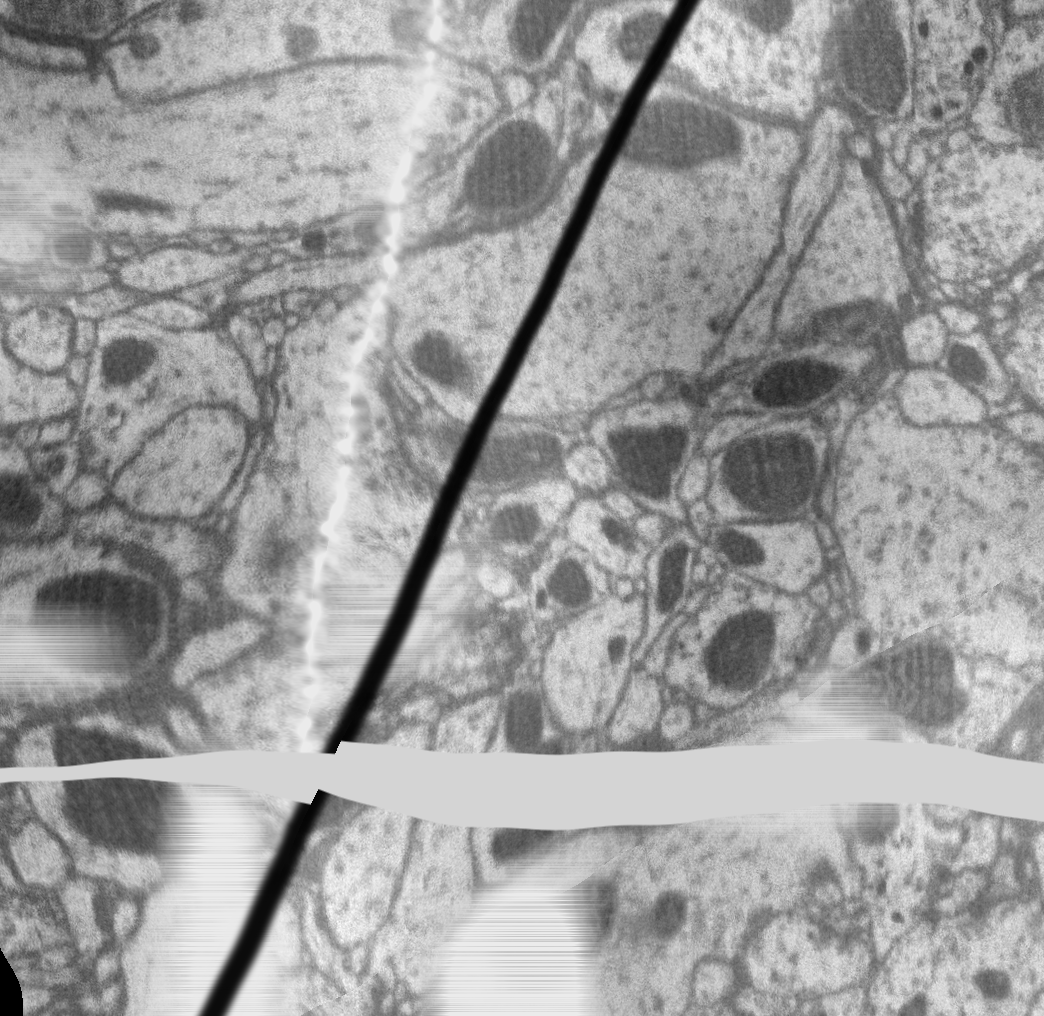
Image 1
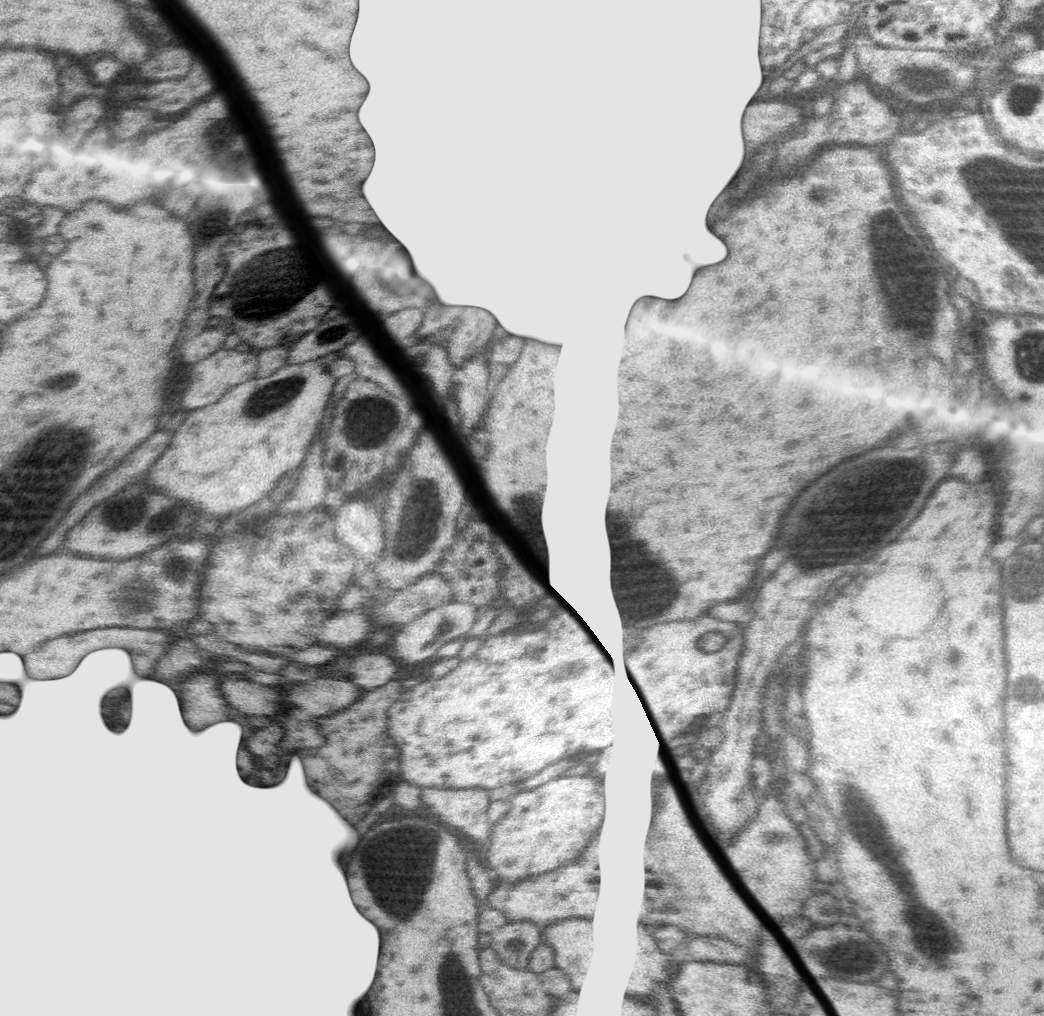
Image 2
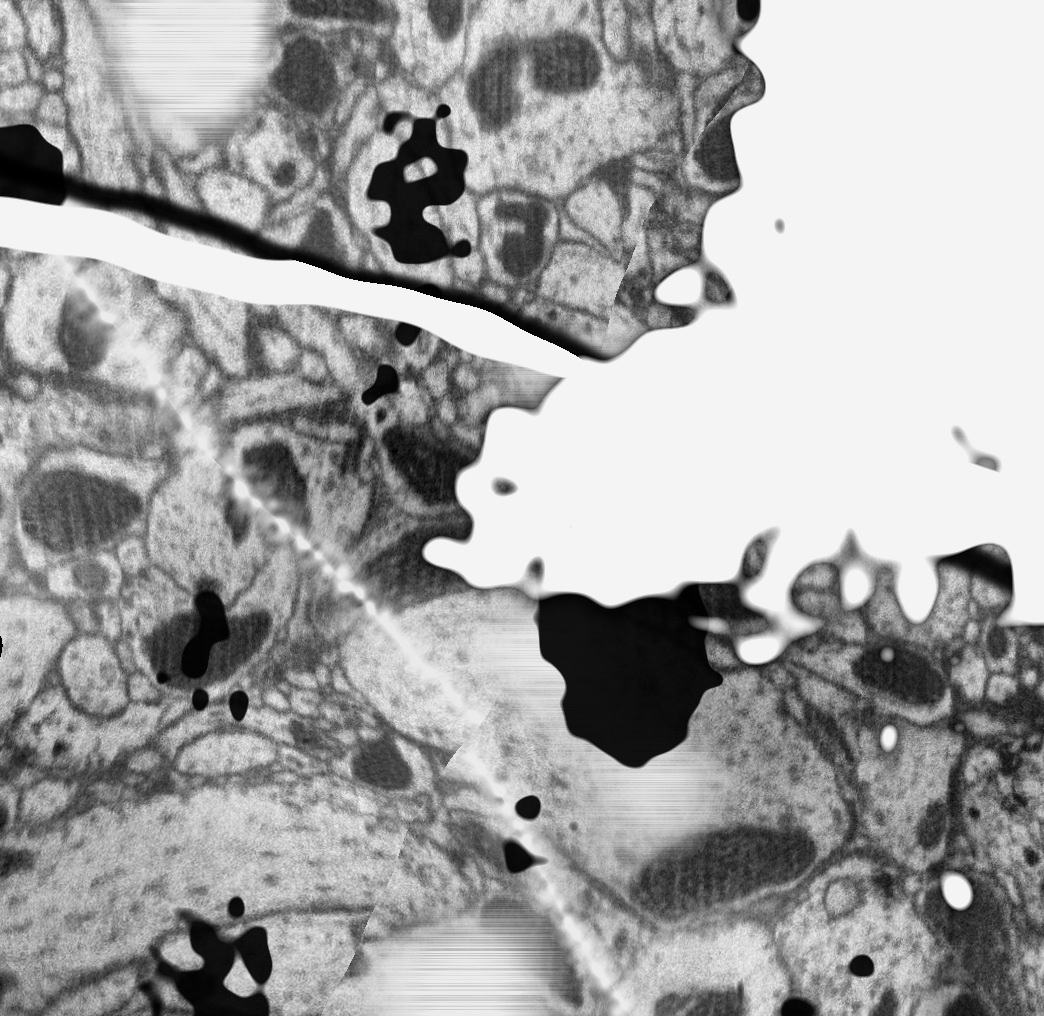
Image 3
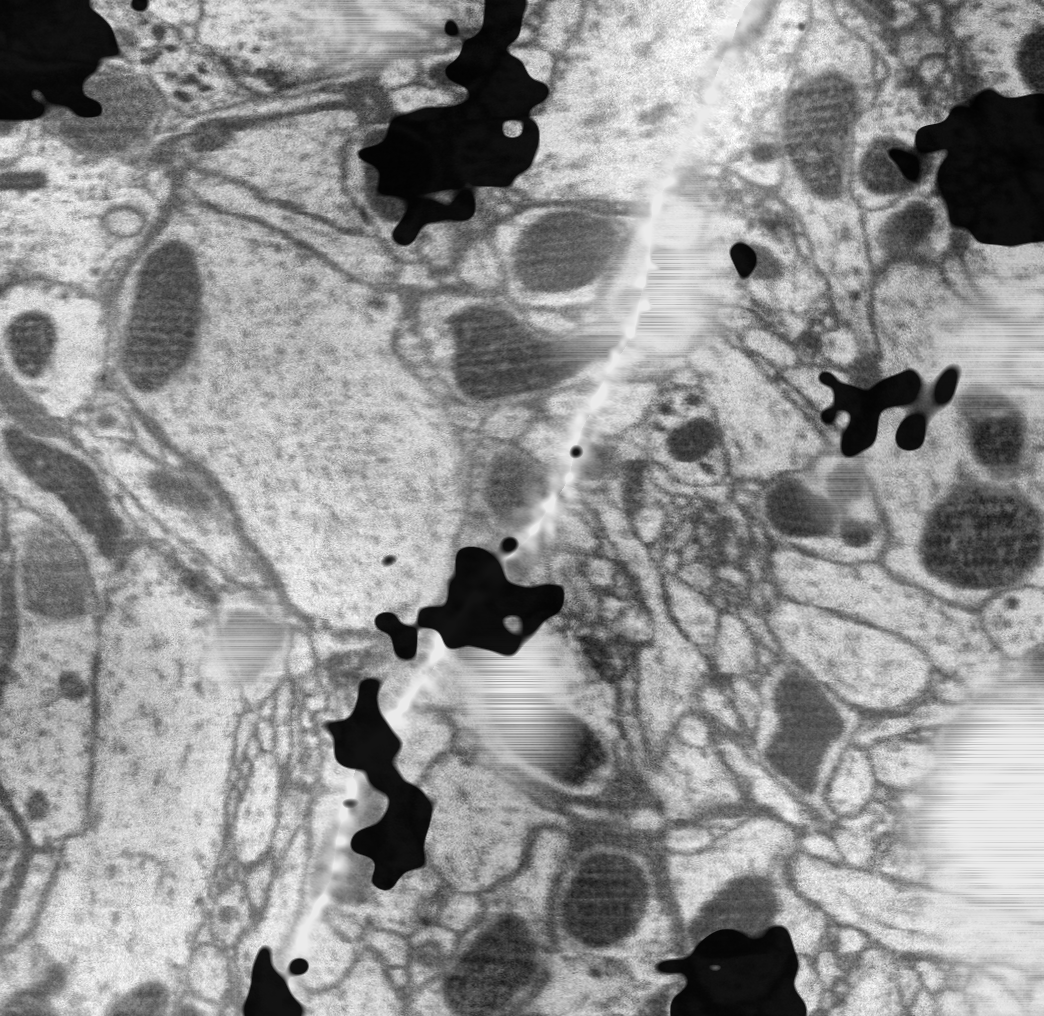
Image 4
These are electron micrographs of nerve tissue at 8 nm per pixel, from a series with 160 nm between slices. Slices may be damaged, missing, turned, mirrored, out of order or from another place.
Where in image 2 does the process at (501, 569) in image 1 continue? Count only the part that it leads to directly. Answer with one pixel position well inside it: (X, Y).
(359, 528)

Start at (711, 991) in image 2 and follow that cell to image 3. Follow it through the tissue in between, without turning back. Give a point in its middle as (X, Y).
(89, 670)

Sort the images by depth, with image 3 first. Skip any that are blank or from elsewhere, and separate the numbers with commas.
3, 4, 1, 2

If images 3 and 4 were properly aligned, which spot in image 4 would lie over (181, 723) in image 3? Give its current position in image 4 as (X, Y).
(275, 854)

